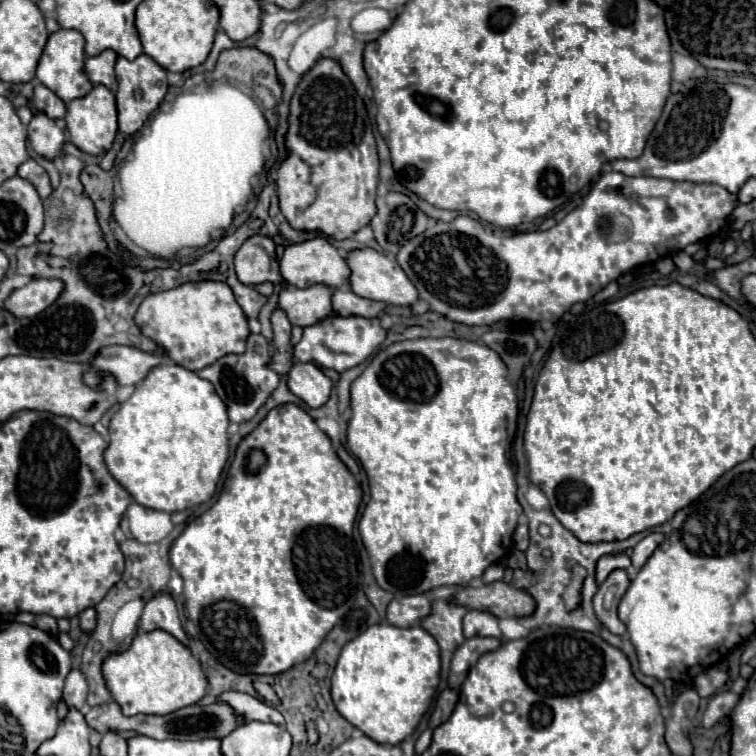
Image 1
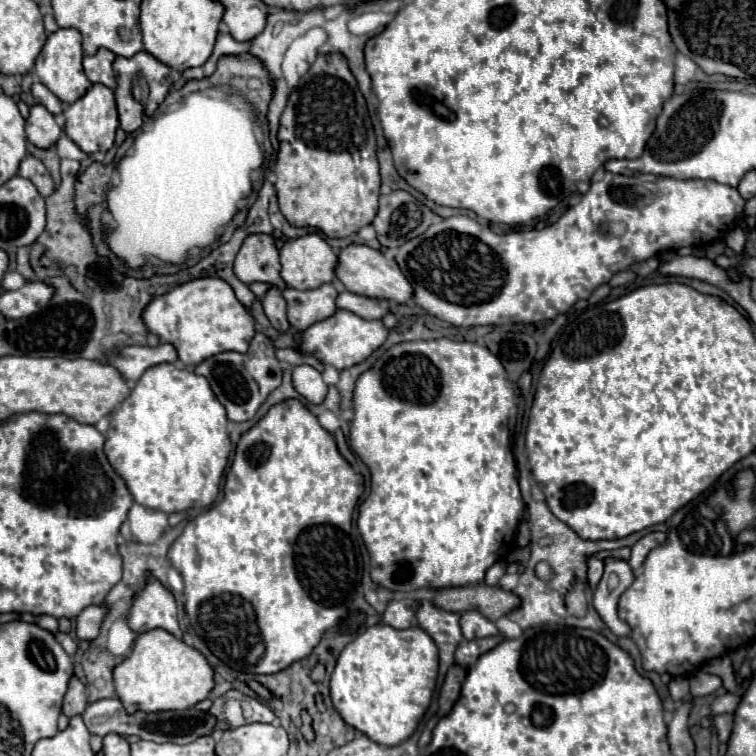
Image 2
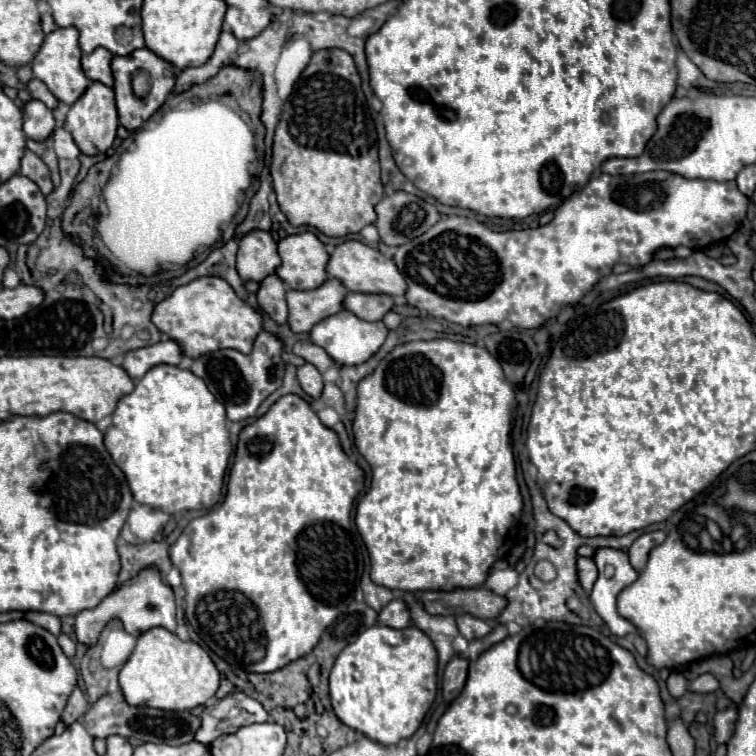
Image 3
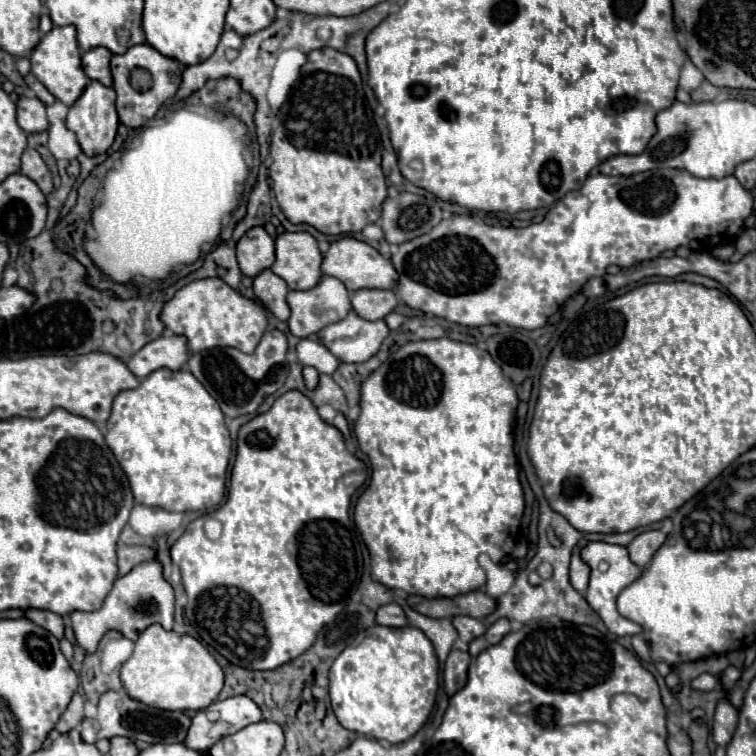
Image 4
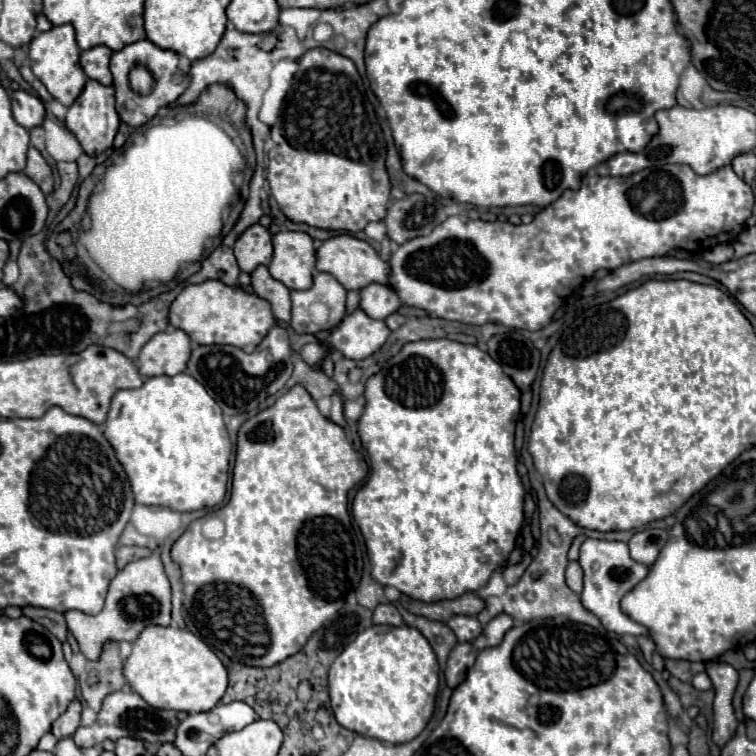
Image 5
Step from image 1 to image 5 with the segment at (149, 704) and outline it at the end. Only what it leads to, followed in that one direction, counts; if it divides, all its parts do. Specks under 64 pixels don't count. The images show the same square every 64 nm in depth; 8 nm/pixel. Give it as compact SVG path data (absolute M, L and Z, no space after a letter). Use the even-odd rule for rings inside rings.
M148 626L132 644L132 656L124 662L128 686L152 708L176 712L208 712L224 696L228 672L218 656L192 632L180 628Z

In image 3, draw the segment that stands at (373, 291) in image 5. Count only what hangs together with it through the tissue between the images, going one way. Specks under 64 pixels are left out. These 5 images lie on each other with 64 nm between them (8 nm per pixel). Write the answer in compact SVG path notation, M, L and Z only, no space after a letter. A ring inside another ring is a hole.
M348 292L342 306L352 314L360 316L362 320L382 320L384 314L392 310L392 296L380 294L362 294L362 292Z

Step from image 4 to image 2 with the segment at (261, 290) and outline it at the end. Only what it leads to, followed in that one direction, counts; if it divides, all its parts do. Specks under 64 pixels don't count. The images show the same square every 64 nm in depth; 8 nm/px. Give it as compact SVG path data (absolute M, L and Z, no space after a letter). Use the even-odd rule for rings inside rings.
M272 288L264 298L262 298L262 306L264 312L270 320L270 324L278 330L278 332L288 332L290 324L286 320L286 304L282 300L282 292L278 288Z

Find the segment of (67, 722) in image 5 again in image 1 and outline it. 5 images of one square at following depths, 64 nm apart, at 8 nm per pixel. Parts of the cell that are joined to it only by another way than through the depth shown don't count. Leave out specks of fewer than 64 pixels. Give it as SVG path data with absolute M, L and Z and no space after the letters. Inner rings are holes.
M72 668L70 674L66 676L66 684L64 684L64 700L70 708L82 708L82 704L86 702L86 694L88 694L88 684L84 674L78 668Z

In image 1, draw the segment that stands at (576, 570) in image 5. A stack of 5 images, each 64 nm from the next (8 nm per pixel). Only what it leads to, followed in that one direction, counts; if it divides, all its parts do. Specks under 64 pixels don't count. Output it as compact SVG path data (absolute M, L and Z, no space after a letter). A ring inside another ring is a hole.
M624 552L602 556L602 558L600 558L600 564L596 566L596 580L598 580L598 584L602 584L612 570L618 570L618 568L628 570L630 566L632 566L632 562L630 562L630 558L628 558Z

